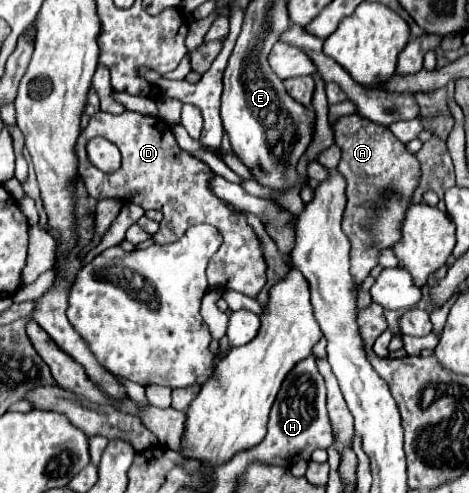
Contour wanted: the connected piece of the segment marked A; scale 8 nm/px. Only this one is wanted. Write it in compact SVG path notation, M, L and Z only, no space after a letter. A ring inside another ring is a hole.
M358 115L340 117L332 125L336 145L342 149L338 171L346 179L346 209L342 217L342 229L352 243L350 263L356 285L360 285L370 271L378 265L382 249L390 249L400 239L402 217L410 205L414 189L420 183L420 161L400 143L388 127L366 121ZM391 190L388 196L383 191Z

